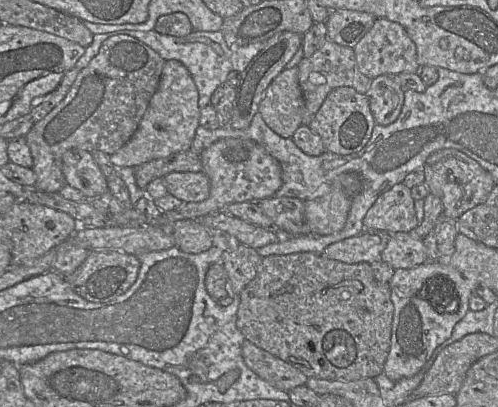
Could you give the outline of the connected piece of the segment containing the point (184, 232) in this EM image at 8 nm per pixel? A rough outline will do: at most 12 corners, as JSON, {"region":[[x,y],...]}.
{"region":[[198,219],[178,221],[169,229],[175,245],[201,253],[212,233]]}

